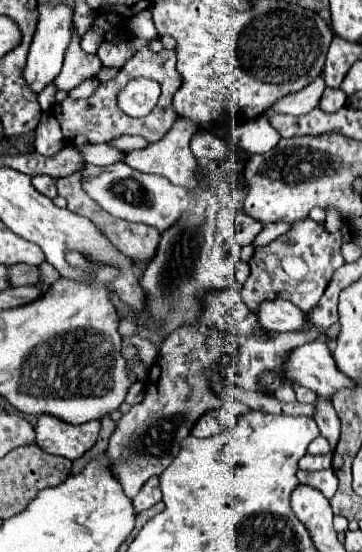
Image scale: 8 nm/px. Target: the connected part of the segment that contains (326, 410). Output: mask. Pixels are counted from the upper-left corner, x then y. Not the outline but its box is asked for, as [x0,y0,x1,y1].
[313,394,339,448]

